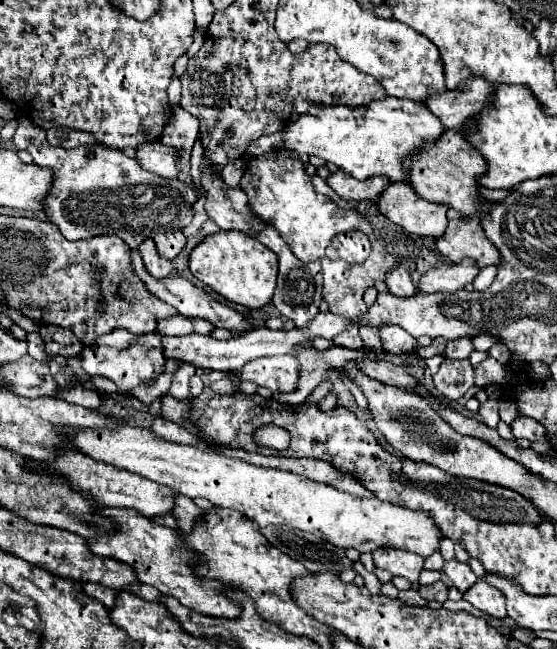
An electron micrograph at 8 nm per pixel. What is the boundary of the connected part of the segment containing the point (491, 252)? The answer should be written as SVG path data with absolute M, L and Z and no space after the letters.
M451 219L447 233L435 241L437 251L445 255L451 263L459 263L465 257L473 259L481 267L499 265L501 255L495 245L485 237L479 221Z

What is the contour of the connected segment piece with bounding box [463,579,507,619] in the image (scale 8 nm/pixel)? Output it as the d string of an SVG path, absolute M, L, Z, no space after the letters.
M479 579L465 595L465 601L469 601L475 609L495 617L495 619L505 619L505 601L503 601L503 593L499 593L499 589L487 585L483 579Z

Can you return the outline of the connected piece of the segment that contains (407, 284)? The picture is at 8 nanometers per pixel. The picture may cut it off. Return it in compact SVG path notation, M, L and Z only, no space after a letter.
M399 265L387 273L385 285L389 287L389 291L393 295L399 295L399 297L409 297L409 295L415 293L415 285L409 279L409 273L403 267L399 267Z

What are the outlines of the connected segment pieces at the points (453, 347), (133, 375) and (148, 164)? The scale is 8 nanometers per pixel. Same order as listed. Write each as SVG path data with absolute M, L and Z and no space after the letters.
M471 337L457 339L457 341L449 341L447 343L445 357L451 357L451 359L467 359L473 351L475 351L475 347L471 345Z
M113 329L111 333L97 337L93 345L83 347L81 365L87 375L103 375L119 387L119 393L127 393L137 385L145 385L153 375L163 373L165 357L161 351L161 335L145 333L143 337L135 337L133 333L127 333L127 329Z
M159 141L139 145L135 159L139 165L151 173L157 173L159 177L169 177L173 179L177 175L177 165L175 165L175 149L161 145Z

